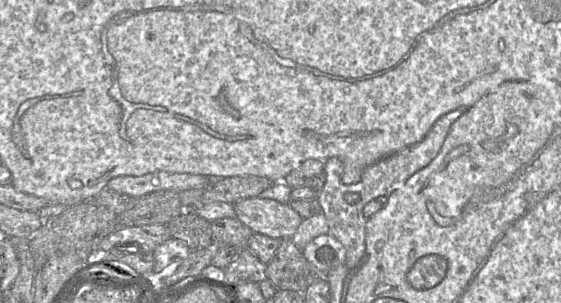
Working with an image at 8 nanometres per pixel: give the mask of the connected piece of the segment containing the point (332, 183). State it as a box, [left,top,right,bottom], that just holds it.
[316,108,466,271]

